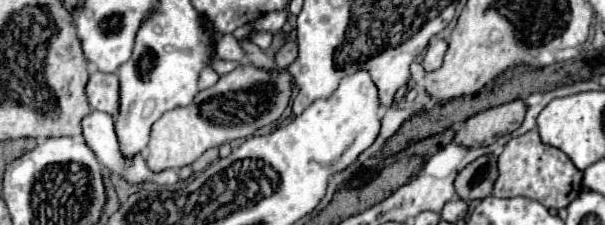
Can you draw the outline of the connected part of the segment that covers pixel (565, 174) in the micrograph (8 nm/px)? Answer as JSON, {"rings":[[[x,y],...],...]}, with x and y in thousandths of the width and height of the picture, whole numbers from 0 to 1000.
{"rings":[[[886,573],[850,609],[836,636],[823,698],[823,796],[817,813],[817,876],[873,876],[902,902],[906,929],[939,920],[962,840],[962,760],[949,742],[942,698],[912,644],[899,644]]]}

